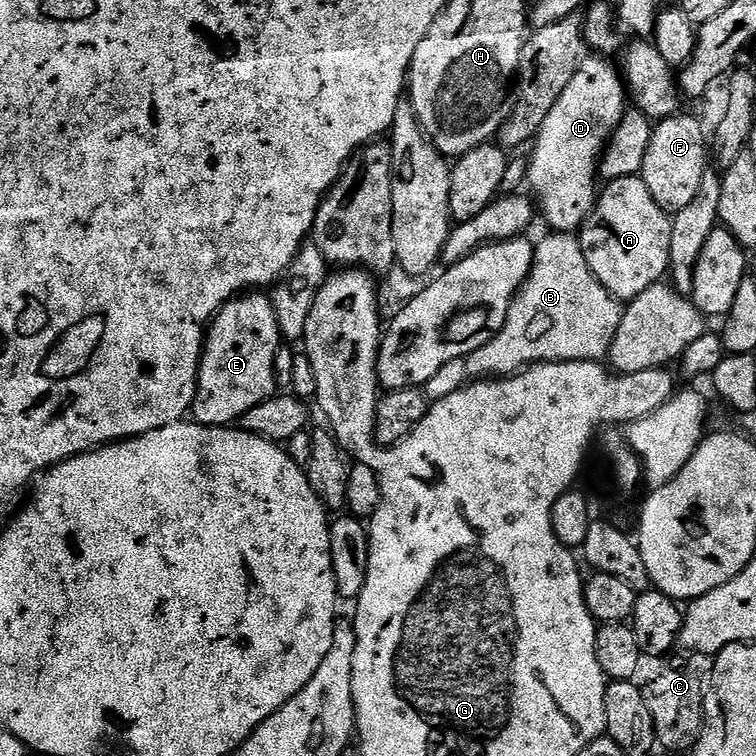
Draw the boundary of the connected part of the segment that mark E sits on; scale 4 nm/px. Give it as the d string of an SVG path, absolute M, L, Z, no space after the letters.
M241 294L228 301L206 329L191 419L208 428L232 426L254 406L270 399L277 391L274 362L280 347L278 318L267 295Z

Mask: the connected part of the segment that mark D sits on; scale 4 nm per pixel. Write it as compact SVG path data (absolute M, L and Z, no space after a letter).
M588 58L580 65L580 69L570 78L570 86L562 90L562 98L554 102L554 110L546 114L546 122L542 122L540 133L531 145L532 160L527 161L527 187L532 187L531 195L538 201L538 212L544 215L552 232L575 233L584 227L584 221L596 206L598 195L598 169L602 153L608 147L608 141L618 130L626 111L626 85L621 73L611 64L608 58Z

